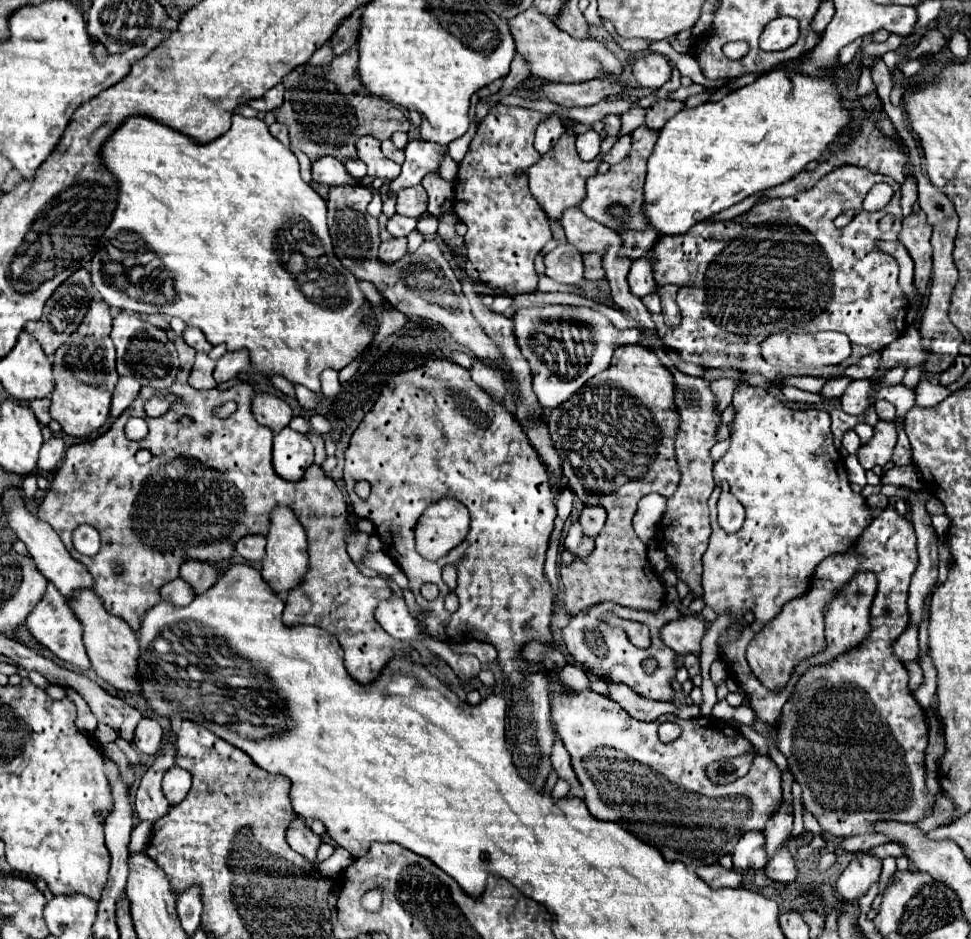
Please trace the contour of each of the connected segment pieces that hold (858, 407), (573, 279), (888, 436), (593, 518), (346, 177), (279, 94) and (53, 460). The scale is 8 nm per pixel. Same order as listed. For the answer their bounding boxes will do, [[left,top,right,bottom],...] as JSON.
[[841,379,871,415],[545,245,583,285],[857,421,897,471],[579,505,605,537],[311,157,363,185],[249,85,285,111],[39,437,65,473]]

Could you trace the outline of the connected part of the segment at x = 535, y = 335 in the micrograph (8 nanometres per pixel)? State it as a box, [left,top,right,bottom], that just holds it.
[507,309,637,409]

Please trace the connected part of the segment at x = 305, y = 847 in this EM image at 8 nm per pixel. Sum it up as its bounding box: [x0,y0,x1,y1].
[287,817,321,867]

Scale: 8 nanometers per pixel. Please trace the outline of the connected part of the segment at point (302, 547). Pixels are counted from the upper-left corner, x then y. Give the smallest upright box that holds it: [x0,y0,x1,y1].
[263,507,307,593]

